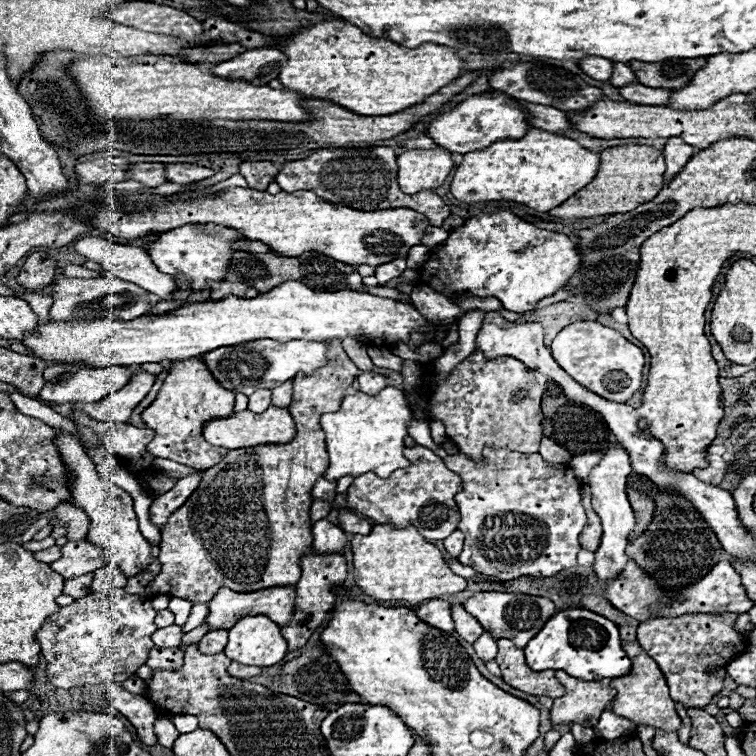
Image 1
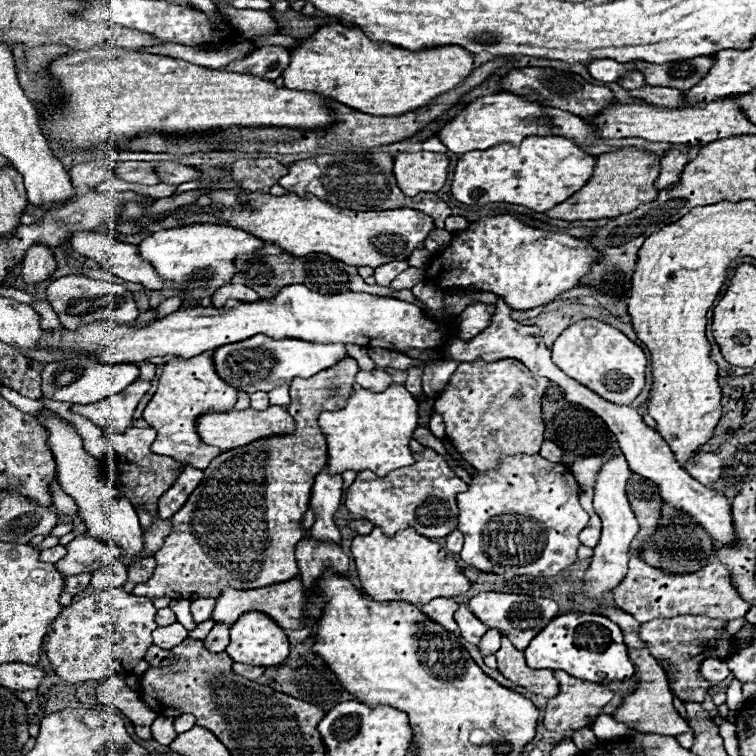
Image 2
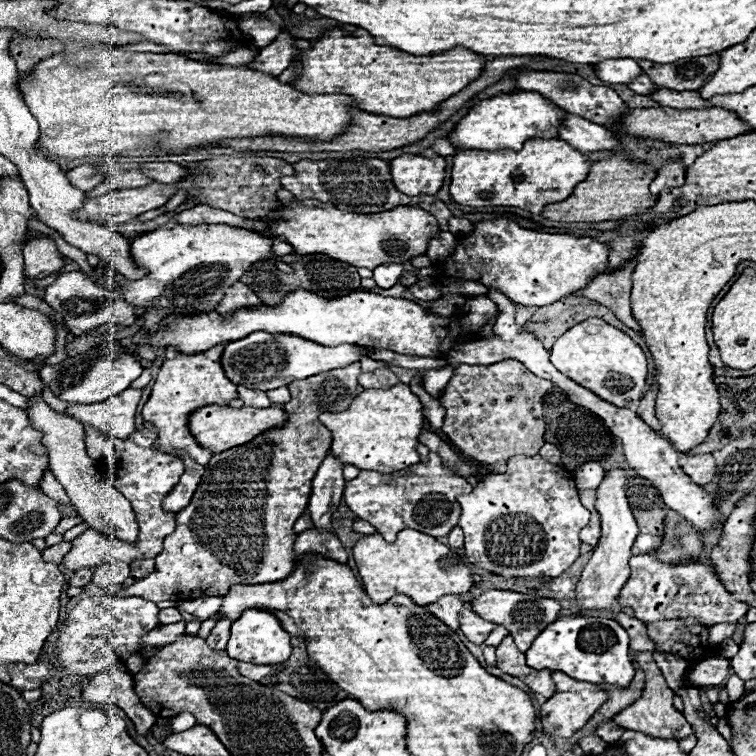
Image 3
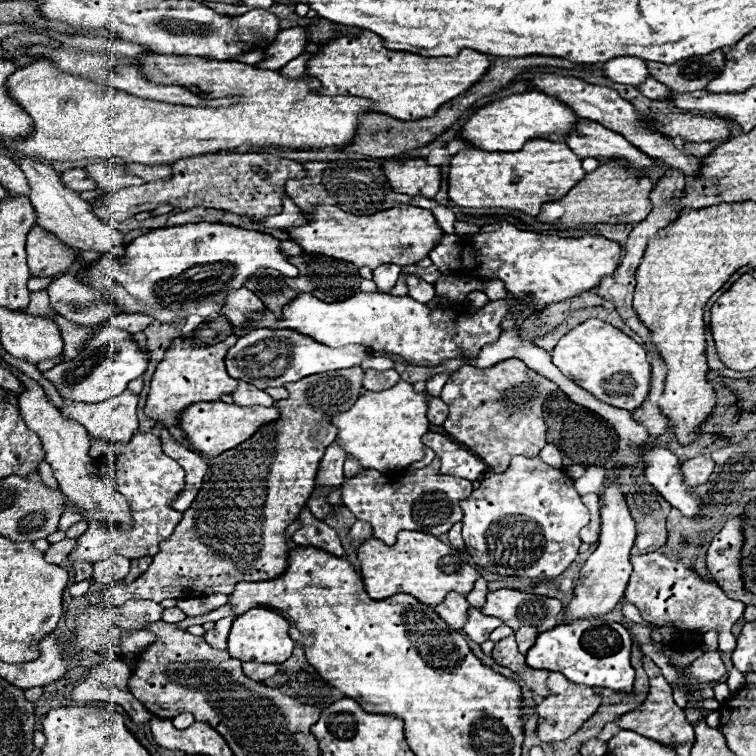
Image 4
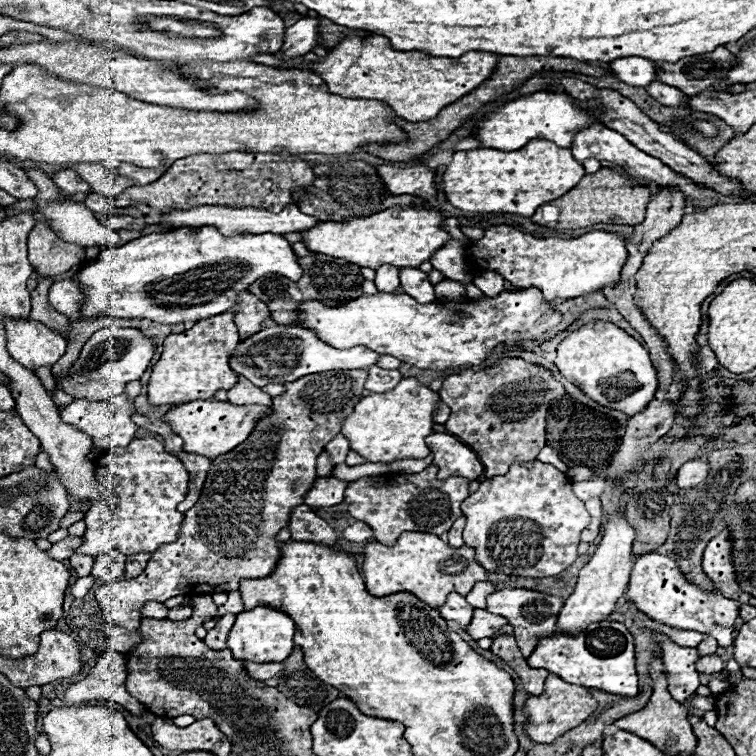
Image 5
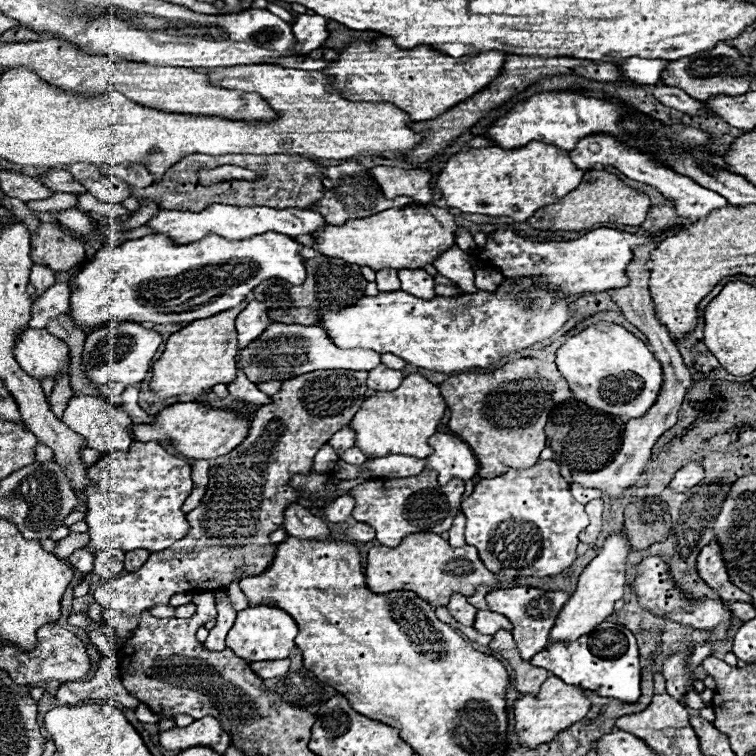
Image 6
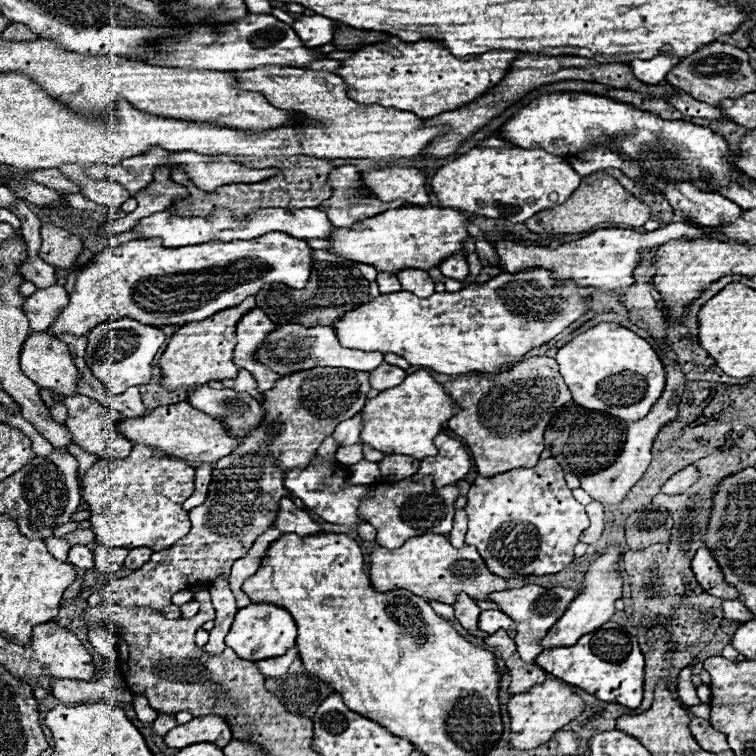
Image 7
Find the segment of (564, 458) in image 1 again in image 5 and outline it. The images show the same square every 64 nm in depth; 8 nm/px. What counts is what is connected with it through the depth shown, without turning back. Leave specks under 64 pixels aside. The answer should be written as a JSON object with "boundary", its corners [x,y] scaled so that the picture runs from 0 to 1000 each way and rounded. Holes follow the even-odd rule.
{"boundary":[[[722,590],[722,595],[712,601],[712,608],[714,608],[714,611],[722,611],[722,614],[730,614],[730,616],[735,616],[735,619],[741,619],[741,623],[745,626],[749,626],[751,622],[749,614],[738,606],[738,598],[735,598],[733,593],[728,593],[728,590]]]}

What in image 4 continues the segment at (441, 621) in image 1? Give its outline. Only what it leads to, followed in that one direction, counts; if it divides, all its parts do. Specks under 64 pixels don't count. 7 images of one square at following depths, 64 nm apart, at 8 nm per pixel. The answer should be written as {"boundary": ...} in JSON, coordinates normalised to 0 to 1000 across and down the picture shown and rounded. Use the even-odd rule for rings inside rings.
{"boundary":[[[595,783],[585,799],[574,802],[574,807],[582,812],[582,817],[595,825],[601,833],[614,831],[614,823],[619,820],[619,804],[622,799],[616,796],[616,791],[606,783]]]}

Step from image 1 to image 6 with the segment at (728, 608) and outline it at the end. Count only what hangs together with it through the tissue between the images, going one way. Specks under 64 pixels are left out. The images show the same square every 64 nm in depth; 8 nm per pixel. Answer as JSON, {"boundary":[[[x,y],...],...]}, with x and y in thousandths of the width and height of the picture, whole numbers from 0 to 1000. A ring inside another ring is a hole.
{"boundary":[[[854,738],[847,749],[844,749],[844,759],[841,767],[836,772],[839,783],[844,786],[847,802],[854,807],[862,807],[870,815],[886,817],[892,823],[902,823],[902,825],[913,825],[918,831],[926,833],[939,833],[942,839],[947,839],[950,844],[960,841],[960,833],[966,831],[966,807],[960,802],[960,796],[944,796],[944,794],[931,794],[931,796],[910,796],[910,791],[889,772],[886,759],[884,759],[884,749],[876,738]]]}

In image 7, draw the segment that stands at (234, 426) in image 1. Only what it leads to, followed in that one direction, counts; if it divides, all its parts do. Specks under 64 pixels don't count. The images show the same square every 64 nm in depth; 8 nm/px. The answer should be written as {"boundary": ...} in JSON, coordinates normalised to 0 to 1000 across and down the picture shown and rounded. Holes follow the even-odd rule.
{"boundary":[[[235,532],[225,537],[209,537],[190,550],[169,553],[161,550],[156,556],[156,571],[169,579],[175,587],[193,587],[201,590],[204,598],[212,603],[230,603],[246,611],[288,611],[288,606],[302,603],[312,593],[312,579],[304,579],[291,556],[272,550],[262,542],[257,542],[249,532]]]}

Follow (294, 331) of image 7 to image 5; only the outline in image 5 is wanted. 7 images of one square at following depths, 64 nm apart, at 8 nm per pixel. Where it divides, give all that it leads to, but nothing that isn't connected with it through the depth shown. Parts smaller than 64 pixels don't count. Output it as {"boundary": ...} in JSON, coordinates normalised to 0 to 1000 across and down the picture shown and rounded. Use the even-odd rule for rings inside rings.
{"boundary":[[[354,431],[344,437],[341,442],[331,444],[328,450],[317,452],[304,474],[307,489],[312,489],[315,497],[325,497],[336,511],[352,511],[352,508],[376,508],[389,505],[399,497],[418,495],[418,492],[434,492],[434,489],[487,489],[497,481],[500,468],[481,460],[468,458],[458,463],[447,463],[434,458],[421,447],[415,437],[399,434],[399,431]]]}

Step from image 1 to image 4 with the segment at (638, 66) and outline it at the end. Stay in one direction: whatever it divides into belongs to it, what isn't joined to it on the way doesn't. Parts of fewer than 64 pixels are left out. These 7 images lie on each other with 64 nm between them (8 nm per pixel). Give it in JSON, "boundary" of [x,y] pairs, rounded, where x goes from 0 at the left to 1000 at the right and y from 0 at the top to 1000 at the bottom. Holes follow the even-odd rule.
{"boundary":[[[944,66],[944,71],[905,77],[894,85],[873,85],[873,82],[854,82],[854,85],[860,101],[881,111],[889,122],[921,122],[931,119],[937,108],[952,98],[958,82],[960,82],[958,69]]]}

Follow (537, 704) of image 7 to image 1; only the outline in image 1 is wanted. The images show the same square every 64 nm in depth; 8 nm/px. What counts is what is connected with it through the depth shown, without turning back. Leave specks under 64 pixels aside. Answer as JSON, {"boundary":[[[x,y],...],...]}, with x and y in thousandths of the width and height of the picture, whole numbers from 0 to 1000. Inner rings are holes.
{"boundary":[[[735,889],[735,897],[746,907],[746,921],[735,923],[728,937],[730,960],[738,958],[767,958],[786,960],[794,944],[807,934],[815,913],[796,902],[772,902],[746,889]]]}

